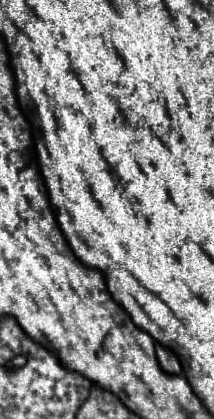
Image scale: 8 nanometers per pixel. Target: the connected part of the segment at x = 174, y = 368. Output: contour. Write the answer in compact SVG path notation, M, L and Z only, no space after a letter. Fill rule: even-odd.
M155 344L155 350L157 350L157 358L159 358L159 364L161 364L161 368L165 370L165 372L169 372L169 374L181 374L183 370L181 370L181 362L179 362L179 358L175 358L175 354L171 352L171 350L167 350L163 344Z

